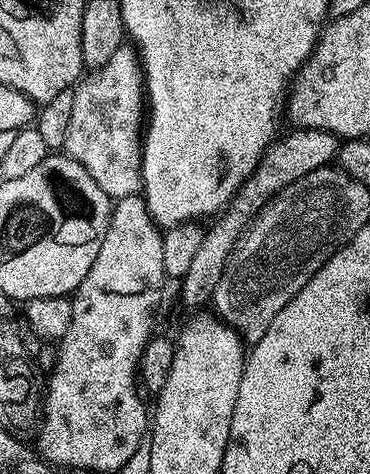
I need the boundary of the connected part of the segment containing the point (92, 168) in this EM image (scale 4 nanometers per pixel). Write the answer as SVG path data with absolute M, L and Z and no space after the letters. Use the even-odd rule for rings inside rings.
M122 47L96 71L82 76L73 89L71 124L67 127L64 152L75 159L99 183L100 190L110 199L131 197L141 193L141 142L143 122L147 117L145 96L145 73L141 70L141 59L133 47Z

